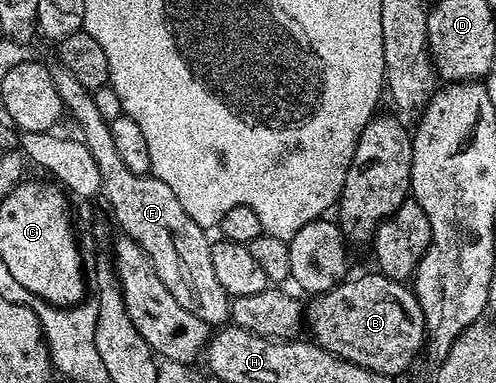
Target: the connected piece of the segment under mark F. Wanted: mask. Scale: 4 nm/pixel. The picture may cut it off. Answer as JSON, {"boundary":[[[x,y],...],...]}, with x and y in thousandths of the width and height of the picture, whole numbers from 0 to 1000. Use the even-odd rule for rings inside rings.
{"boundary":[[[117,167],[103,178],[103,201],[129,285],[159,324],[161,358],[200,436],[206,504],[224,538],[228,564],[244,595],[240,601],[292,653],[296,671],[308,684],[319,726],[373,809],[395,820],[419,854],[442,856],[456,849],[466,822],[464,773],[438,731],[429,702],[427,634],[417,621],[415,598],[401,593],[373,556],[373,543],[365,538],[345,486],[302,454],[268,454],[252,433],[230,384],[222,321],[198,295],[181,232],[165,225],[147,193],[139,193]]]}

